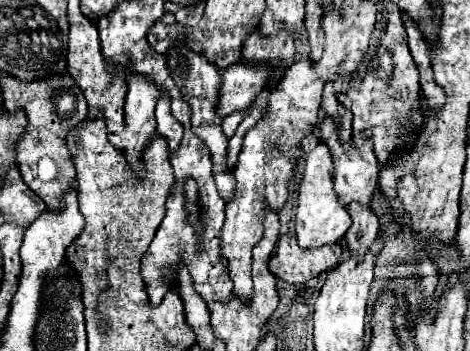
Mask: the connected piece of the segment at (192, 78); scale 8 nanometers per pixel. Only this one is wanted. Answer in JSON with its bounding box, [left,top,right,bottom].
[167,44,235,202]

